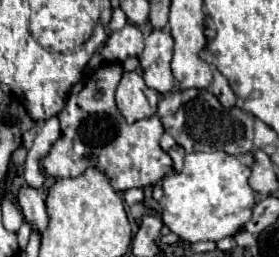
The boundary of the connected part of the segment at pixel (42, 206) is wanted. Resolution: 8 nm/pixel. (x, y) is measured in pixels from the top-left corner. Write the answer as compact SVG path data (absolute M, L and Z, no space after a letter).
M24 185L18 191L18 203L20 203L20 209L22 209L26 221L42 233L44 227L48 225L48 215L46 215L46 203L40 197L40 193L36 189Z

